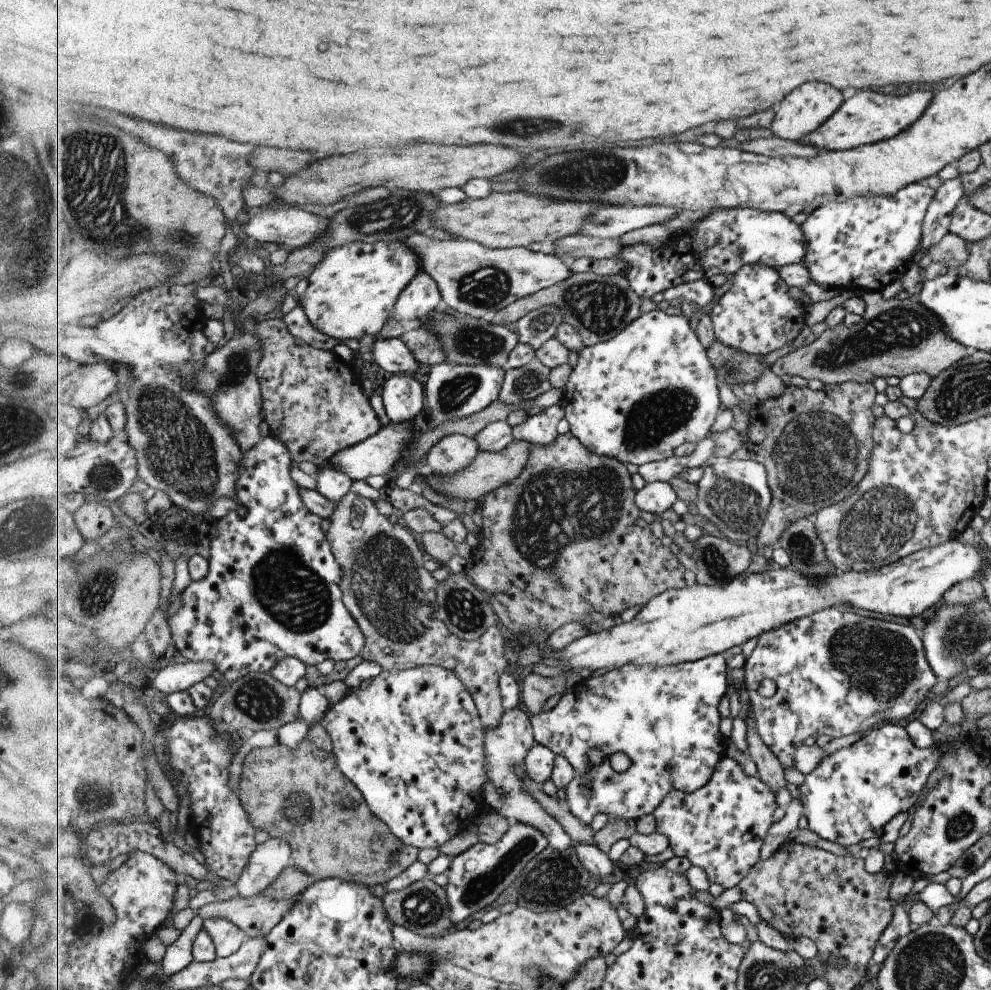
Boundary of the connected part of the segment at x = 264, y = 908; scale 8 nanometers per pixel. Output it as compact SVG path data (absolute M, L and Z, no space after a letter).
M257 895L254 897L235 897L229 901L220 901L207 903L197 908L196 915L202 916L204 922L215 917L225 917L227 920L235 923L239 928L242 928L250 937L265 937L276 927L283 917L289 912L289 909L294 905L296 900L283 899L275 900L265 895Z

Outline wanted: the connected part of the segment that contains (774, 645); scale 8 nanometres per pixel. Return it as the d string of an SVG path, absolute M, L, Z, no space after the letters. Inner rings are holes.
M835 607L817 611L758 636L757 646L746 660L744 669L744 686L749 692L758 733L785 768L796 767L794 756L807 738L825 735L833 739L855 732L865 734L877 724L893 723L911 716L923 700L930 699L929 690L937 681L927 664L922 640L913 626L840 612ZM765 678L777 684L775 696L766 697L760 693Z

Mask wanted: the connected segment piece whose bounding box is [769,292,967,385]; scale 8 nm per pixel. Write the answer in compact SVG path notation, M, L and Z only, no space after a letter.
M864 292L862 299L864 313L857 324L847 327L838 323L825 329L815 341L783 355L769 368L782 378L785 374L816 378L825 385L847 381L871 383L877 377L896 376L900 379L909 373L925 373L934 377L967 356L965 347L948 337L938 317L917 300L897 300L895 297L885 300L876 292Z

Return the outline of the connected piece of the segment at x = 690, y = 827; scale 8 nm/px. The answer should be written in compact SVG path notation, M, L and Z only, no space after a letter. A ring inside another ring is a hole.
M725 756L706 787L692 793L674 790L663 799L653 815L657 830L669 837L675 856L684 856L691 864L701 867L711 883L717 883L724 889L733 888L762 860L763 845L769 828L775 823L773 816L778 807L775 793L761 777L750 777L738 760Z

